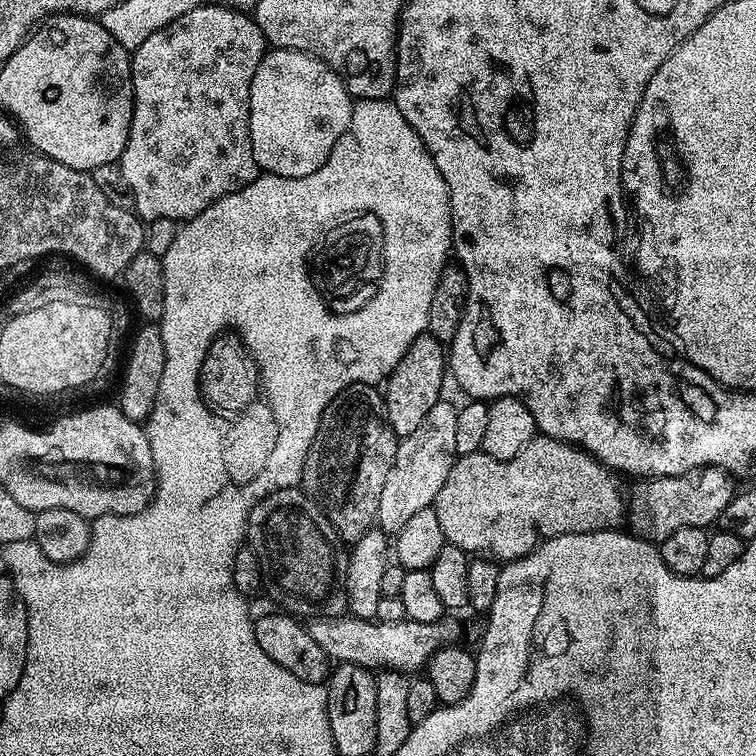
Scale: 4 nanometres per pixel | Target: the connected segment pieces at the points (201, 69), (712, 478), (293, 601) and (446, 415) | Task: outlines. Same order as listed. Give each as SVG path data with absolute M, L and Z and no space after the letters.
M210 2L204 8L195 8L170 22L162 30L150 34L142 46L138 46L132 57L132 125L124 153L118 161L122 170L122 178L130 182L130 190L134 190L134 209L141 221L147 222L158 218L170 218L177 222L193 220L202 210L206 210L214 202L218 202L226 194L237 192L242 186L254 182L261 175L261 168L256 164L254 151L251 150L251 134L248 130L250 118L250 88L255 70L266 53L266 41L262 30L251 15L235 8L222 8L219 3Z
M701 468L681 476L654 476L633 483L636 485L632 488L632 497L626 500L627 531L641 540L659 542L670 538L674 530L682 530L682 526L707 529L730 506L734 495L732 483L733 477L722 468Z
M299 487L279 488L254 505L248 516L246 540L260 560L269 594L285 613L297 618L327 618L348 612L344 583L349 549L307 492Z
M448 398L440 399L434 410L422 418L422 426L397 443L394 466L390 466L390 474L386 474L386 486L382 486L382 498L376 511L379 531L398 533L418 510L435 505L438 490L442 490L442 482L446 482L446 474L450 474L457 457L454 450L456 409L457 405L451 404Z

